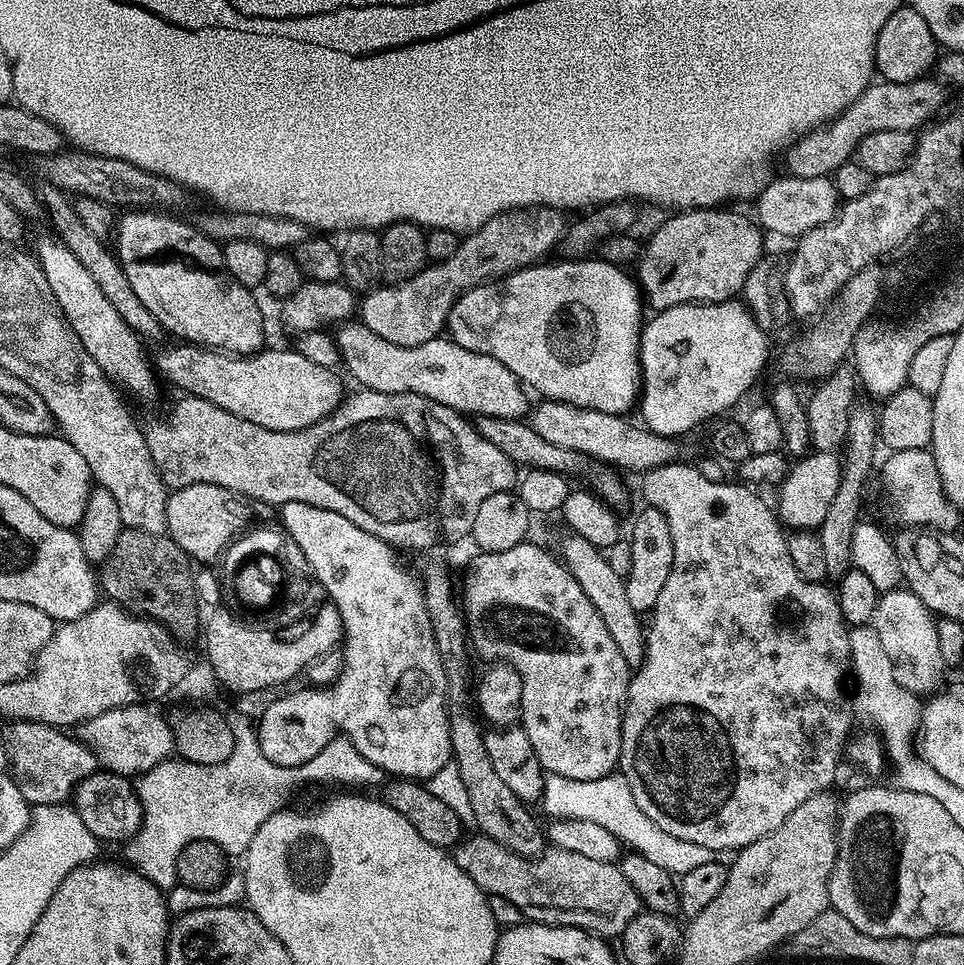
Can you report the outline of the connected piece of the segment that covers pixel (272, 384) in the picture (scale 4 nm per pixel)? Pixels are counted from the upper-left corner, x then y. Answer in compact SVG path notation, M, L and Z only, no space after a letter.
M187 342L177 344L180 345L176 349L162 349L157 354L156 360L154 356L154 364L159 375L163 379L165 376L166 379L173 380L178 387L184 388L180 390L185 393L202 396L212 404L225 408L230 414L239 416L241 420L257 424L259 428L275 432L293 432L299 428L309 428L311 424L332 415L340 407L342 397L345 395L344 388L333 369L318 366L318 362L310 362L310 358L295 350L287 352L284 348L269 347L267 350L253 352L250 356L237 356L219 350L209 350L203 346L193 346Z

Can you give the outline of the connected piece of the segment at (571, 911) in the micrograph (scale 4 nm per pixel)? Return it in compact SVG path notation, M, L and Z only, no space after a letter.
M475 834L469 838L461 839L455 845L454 859L456 864L467 876L471 878L480 889L488 896L501 896L514 906L529 921L537 924L557 924L567 928L580 928L584 932L601 938L608 936L623 937L626 926L635 920L642 912L642 901L640 895L630 886L630 882L624 877L623 867L615 863L606 863L597 859L586 858L583 854L574 853L555 846L549 847L535 858L519 856L516 852L504 848L494 838L483 834Z

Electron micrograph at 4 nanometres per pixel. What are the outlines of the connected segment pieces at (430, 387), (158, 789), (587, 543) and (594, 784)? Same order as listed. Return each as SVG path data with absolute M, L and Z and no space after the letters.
M341 323L337 327L340 329L334 332L334 339L346 368L348 364L349 370L364 383L361 385L365 389L374 392L413 392L445 404L455 412L471 414L476 418L493 416L519 420L529 415L529 393L525 385L513 372L506 370L498 358L477 352L471 346L458 344L452 338L437 338L416 346L398 346L371 332L364 323L352 323Z
M240 750L233 751L229 756L214 764L190 763L178 758L167 758L157 761L144 773L144 778L136 782L137 795L140 798L144 817L141 829L136 835L136 842L129 843L125 848L129 865L141 876L147 878L161 890L169 890L177 884L177 856L190 841L212 841L219 846L225 855L239 857L249 846L249 836L252 832L250 818L254 814L256 796L254 791L260 789L268 794L284 792L298 788L306 783L310 784L370 784L379 785L382 773L372 763L366 766L360 762L360 753L339 752L334 756L323 756L320 752L306 764L298 767L280 767L266 759L246 758Z
M585 538L583 543L580 543L580 550L582 550L580 556L576 560L571 560L567 565L569 572L578 581L583 593L593 602L595 609L606 622L610 634L616 637L618 650L622 651L622 656L628 666L638 668L644 662L647 637L643 625L640 626L639 613L633 610L626 596L625 579L614 573L605 553L593 541Z
M613 774L594 778L593 780L575 780L549 775L544 781L542 805L548 818L555 820L585 820L596 826L602 826L614 835L623 845L628 844L640 850L639 855L645 860L654 862L654 866L662 866L667 872L683 874L694 870L694 866L706 866L706 862L714 859L714 853L706 846L698 846L694 842L686 842L682 838L674 838L674 834L666 834L659 828L634 802L634 794L628 785L628 779L622 774Z

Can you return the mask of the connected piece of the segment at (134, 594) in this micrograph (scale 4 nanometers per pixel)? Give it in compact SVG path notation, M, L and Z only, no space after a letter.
M124 528L118 534L114 550L110 550L110 554L104 560L102 571L104 573L99 573L98 584L103 595L104 592L108 595L105 597L109 601L143 614L159 625L165 633L175 635L177 641L184 642L195 632L197 635L198 601L194 564L173 542L171 536L167 534L155 536L133 528Z

